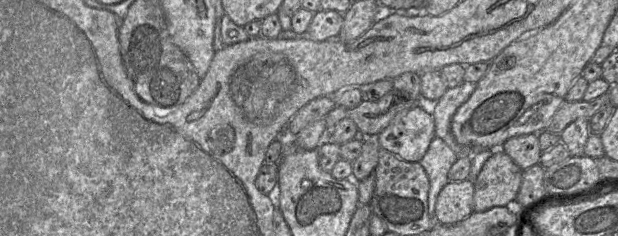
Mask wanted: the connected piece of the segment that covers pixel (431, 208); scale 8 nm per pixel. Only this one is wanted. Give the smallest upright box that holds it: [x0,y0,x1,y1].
[419,136,458,218]

